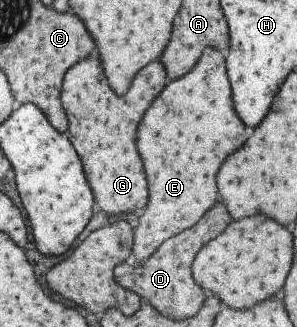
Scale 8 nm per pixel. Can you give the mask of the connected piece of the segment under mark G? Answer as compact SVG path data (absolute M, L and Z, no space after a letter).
M87 57L77 61L63 75L61 87L61 105L67 113L67 139L71 141L75 153L83 163L83 171L97 207L107 213L125 213L141 209L147 201L147 181L143 175L141 159L135 149L135 129L137 123L153 101L153 97L163 89L167 73L159 61L153 61L139 69L139 75L133 77L129 89L117 97L103 75L99 59Z

